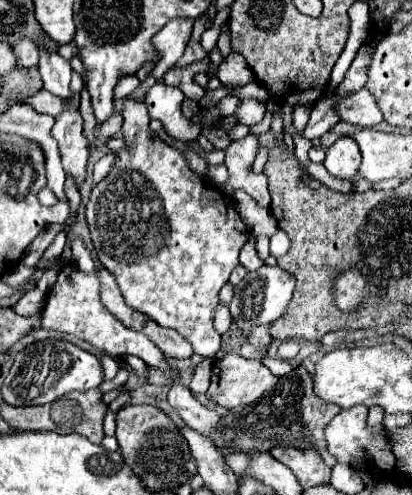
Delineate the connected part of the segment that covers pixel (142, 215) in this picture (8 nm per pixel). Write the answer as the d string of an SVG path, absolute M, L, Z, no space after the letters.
M126 100L122 116L124 112L126 120L122 134L130 148L116 154L110 174L92 188L86 206L86 218L98 260L116 278L130 308L144 312L164 328L180 332L192 344L196 354L214 358L220 350L220 334L212 324L218 292L240 264L238 254L250 236L248 228L220 188L208 186L188 168L186 158L164 140L150 138L151 119L142 102Z

